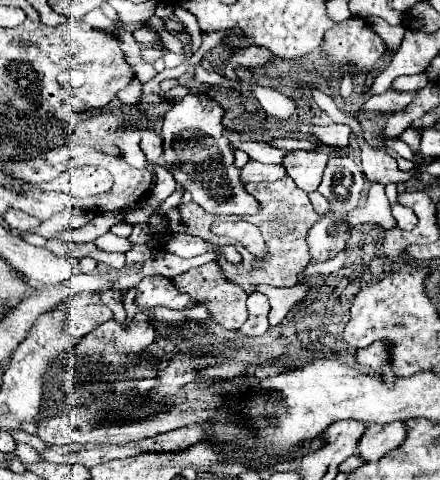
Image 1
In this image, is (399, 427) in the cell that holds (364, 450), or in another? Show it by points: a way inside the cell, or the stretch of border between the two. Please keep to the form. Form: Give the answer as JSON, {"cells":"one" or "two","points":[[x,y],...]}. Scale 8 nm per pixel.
{"cells":"one","points":[[382,437]]}

